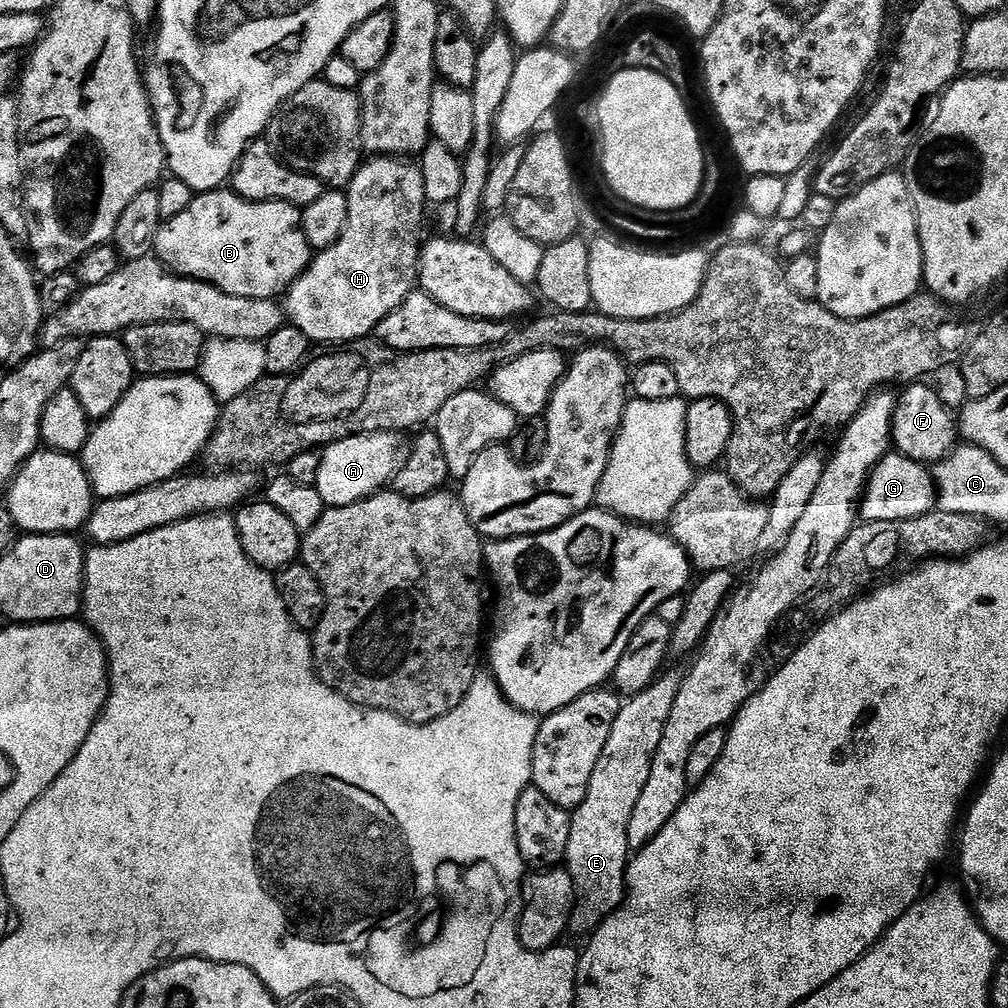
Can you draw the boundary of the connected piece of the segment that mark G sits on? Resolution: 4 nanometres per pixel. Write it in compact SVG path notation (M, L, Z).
M889 454L883 456L868 473L858 512L864 520L905 520L933 511L937 504L933 473L917 460L899 454Z

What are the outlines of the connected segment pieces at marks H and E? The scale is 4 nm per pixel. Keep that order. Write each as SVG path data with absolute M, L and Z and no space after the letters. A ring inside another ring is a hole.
M377 155L367 159L360 167L358 167L355 175L346 187L347 198L347 214L345 226L337 239L337 242L319 251L310 261L308 269L303 271L284 294L283 309L289 323L296 326L303 332L311 343L322 342L324 344L352 344L361 339L369 337L382 319L386 318L393 310L400 307L402 302L407 298L409 293L413 291L416 284L416 273L419 269L419 258L421 256L422 237L420 238L420 230L424 220L424 208L427 209L428 203L425 198L424 180L420 167L417 163L400 156Z
M681 671L667 672L621 705L592 772L585 800L571 815L569 844L563 859L570 878L576 884L576 903L568 915L569 933L595 932L625 898L626 873L630 863L627 828L636 802L648 782L653 758L683 679Z

